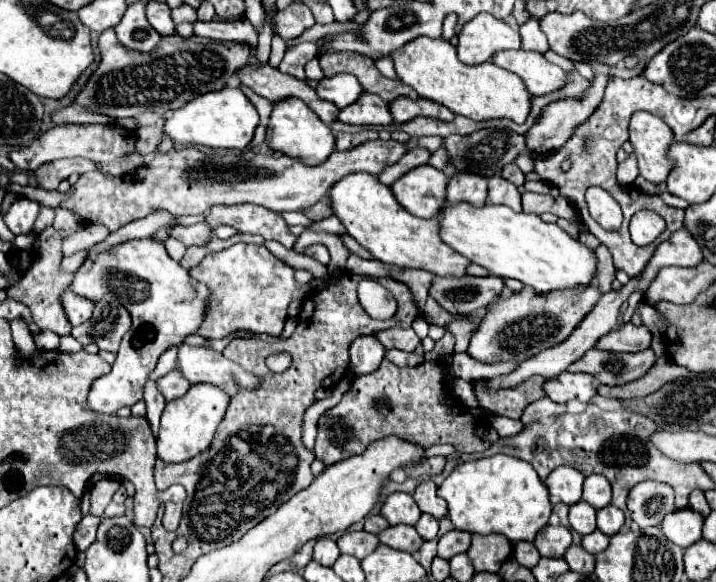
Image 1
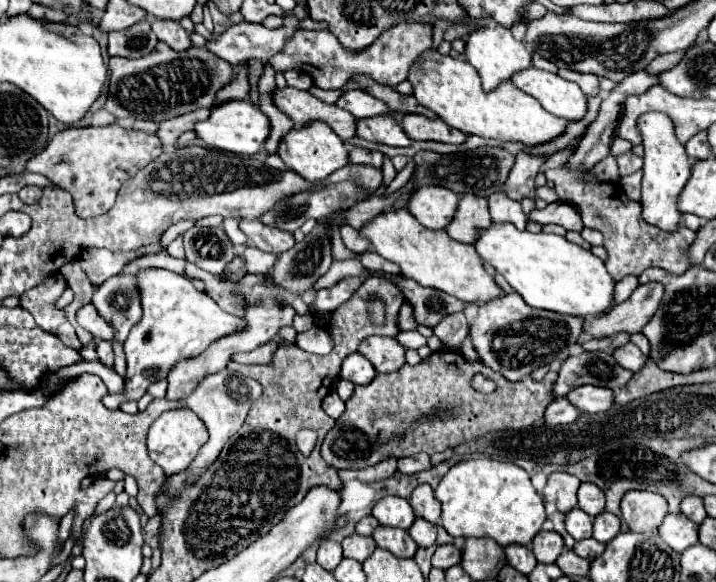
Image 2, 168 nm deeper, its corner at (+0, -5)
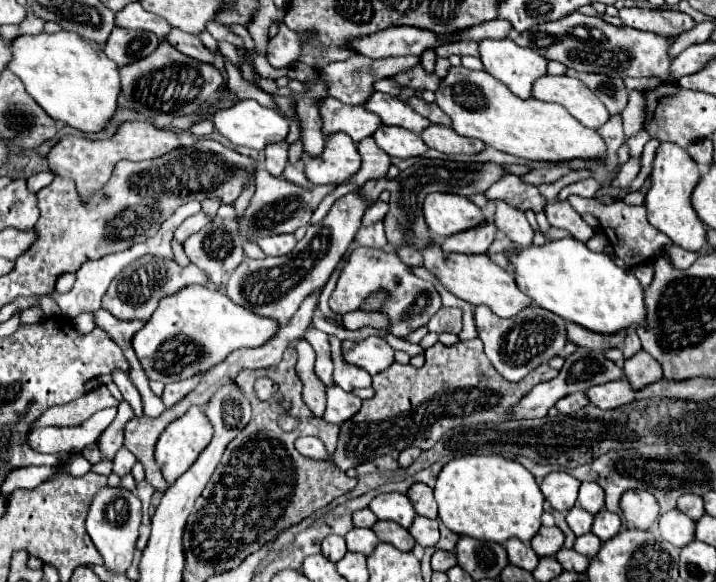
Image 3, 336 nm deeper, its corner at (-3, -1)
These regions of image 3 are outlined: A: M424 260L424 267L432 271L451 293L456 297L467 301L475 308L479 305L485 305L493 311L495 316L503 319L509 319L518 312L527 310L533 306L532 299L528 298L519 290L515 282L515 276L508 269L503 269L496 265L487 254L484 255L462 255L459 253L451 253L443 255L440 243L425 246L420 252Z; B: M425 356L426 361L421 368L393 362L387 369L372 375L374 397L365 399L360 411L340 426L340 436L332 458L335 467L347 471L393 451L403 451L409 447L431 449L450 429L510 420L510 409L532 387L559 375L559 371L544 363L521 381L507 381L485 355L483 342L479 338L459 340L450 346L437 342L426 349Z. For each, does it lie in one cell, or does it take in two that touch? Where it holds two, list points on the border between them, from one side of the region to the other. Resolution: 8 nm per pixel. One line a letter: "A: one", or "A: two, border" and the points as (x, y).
A: one
B: one

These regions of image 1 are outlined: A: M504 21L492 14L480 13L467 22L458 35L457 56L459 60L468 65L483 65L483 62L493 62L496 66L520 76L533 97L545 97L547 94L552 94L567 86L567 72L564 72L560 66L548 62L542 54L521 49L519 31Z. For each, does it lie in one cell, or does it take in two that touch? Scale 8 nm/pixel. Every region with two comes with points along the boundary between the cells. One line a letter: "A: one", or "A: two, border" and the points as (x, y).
A: two, border (520, 49), (501, 50), (491, 61)

